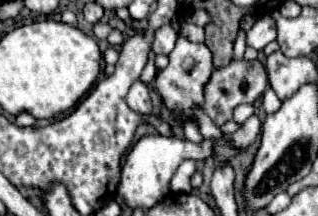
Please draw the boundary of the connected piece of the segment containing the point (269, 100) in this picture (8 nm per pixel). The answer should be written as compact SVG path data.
M269 88L265 94L263 94L263 108L265 108L265 112L267 114L273 114L273 112L277 112L279 110L279 106L281 106L281 100L275 96L275 92Z

